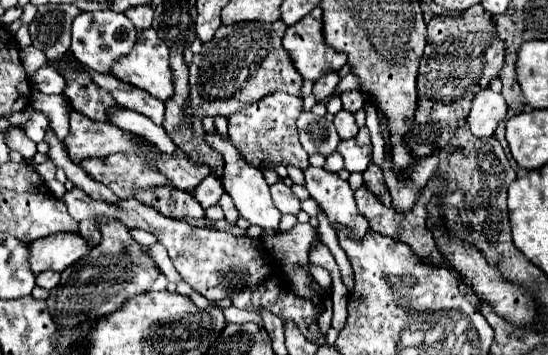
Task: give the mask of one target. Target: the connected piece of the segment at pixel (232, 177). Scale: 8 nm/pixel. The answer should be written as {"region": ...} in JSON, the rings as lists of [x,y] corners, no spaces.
{"region":[[[206,134],[206,142],[208,142],[214,150],[218,150],[218,152],[224,156],[226,166],[224,166],[222,182],[224,182],[224,186],[226,186],[226,192],[232,196],[232,200],[234,200],[234,204],[236,204],[240,216],[246,218],[250,224],[256,224],[256,226],[260,226],[260,228],[264,228],[264,230],[272,230],[274,234],[278,234],[280,214],[278,214],[278,210],[276,210],[276,206],[274,206],[274,202],[272,202],[272,198],[270,198],[270,190],[268,190],[268,184],[266,184],[266,180],[264,180],[262,172],[260,172],[258,168],[254,168],[254,166],[248,166],[248,164],[242,160],[242,156],[238,154],[238,150],[230,144],[230,140],[220,138],[220,134],[214,134],[214,136],[208,136],[208,134]]]}

